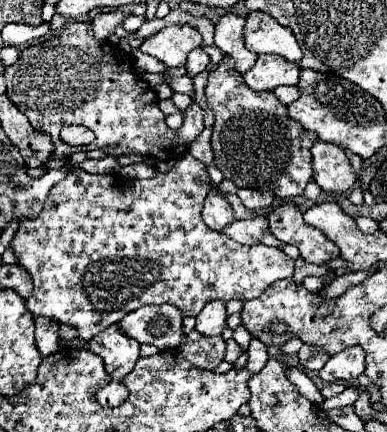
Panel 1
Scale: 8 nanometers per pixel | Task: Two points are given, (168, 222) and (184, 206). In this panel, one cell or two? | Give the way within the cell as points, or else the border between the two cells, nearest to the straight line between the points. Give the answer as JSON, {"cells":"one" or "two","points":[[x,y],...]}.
{"cells":"one","points":[[168,219],[182,212]]}

